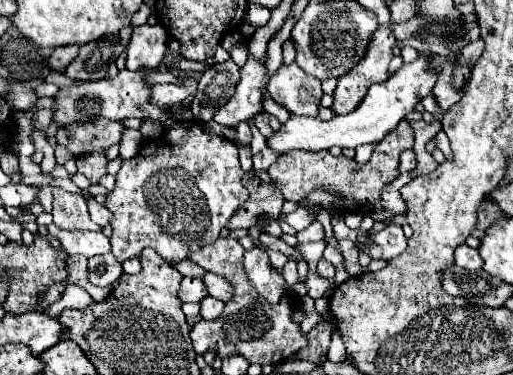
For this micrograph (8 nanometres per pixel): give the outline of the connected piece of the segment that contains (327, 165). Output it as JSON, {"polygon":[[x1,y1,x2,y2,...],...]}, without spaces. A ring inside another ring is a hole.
{"polygon":[[403,119,389,135,385,135,385,139,375,147,371,159,363,165,357,165,354,159,343,154,333,157,329,151,321,151,321,153,293,151,293,153,281,155,275,161,275,165,269,167,267,173,277,183,277,187,281,189,281,193,287,201,299,203,313,189,323,189,333,195,339,195,339,199,343,201,343,207,347,211,357,211,357,209,369,207,377,199,381,199,383,187,387,187,391,181,395,181,399,177,399,155,411,147,413,147,413,127,409,125,409,121]]}

